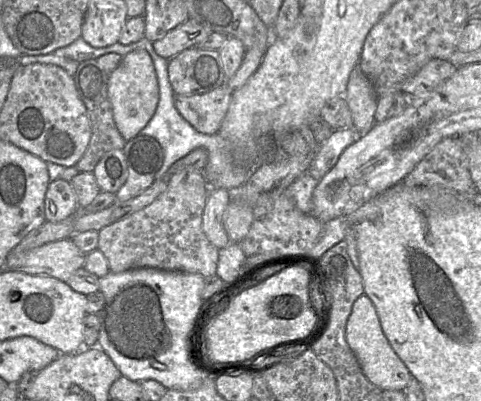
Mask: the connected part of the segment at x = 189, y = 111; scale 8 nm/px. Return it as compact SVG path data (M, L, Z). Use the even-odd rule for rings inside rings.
M225 83L203 94L178 95L174 93L174 103L179 114L195 130L202 134L215 135L218 134L228 111L232 92Z

